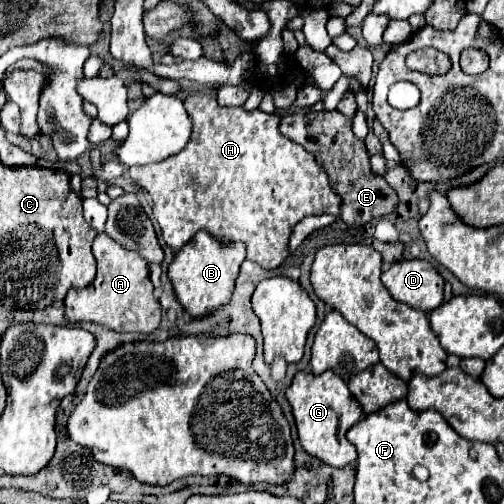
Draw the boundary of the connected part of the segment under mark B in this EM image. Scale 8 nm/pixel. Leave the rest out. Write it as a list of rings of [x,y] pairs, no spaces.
[[[200,232],[198,236],[194,236],[194,240],[190,240],[190,244],[182,246],[168,268],[168,278],[172,280],[176,298],[180,300],[184,310],[192,318],[202,318],[212,314],[214,308],[218,310],[226,306],[234,292],[234,282],[238,278],[244,258],[246,258],[246,250],[242,242],[214,240],[206,232]]]

